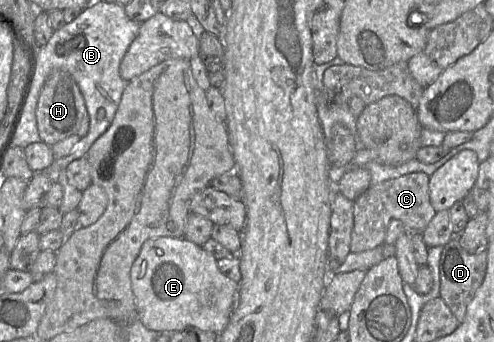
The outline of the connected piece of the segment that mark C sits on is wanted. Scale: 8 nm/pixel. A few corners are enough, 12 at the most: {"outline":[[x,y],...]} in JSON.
{"outline":[[429,176],[370,186],[354,201],[350,252],[385,244],[391,220],[423,232]]}

